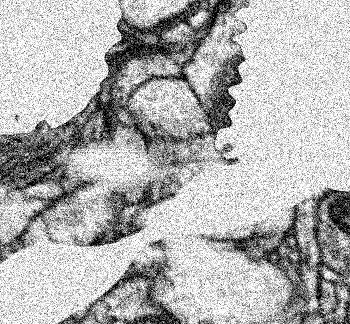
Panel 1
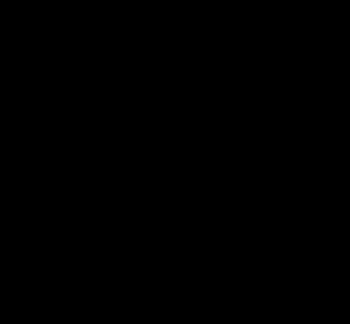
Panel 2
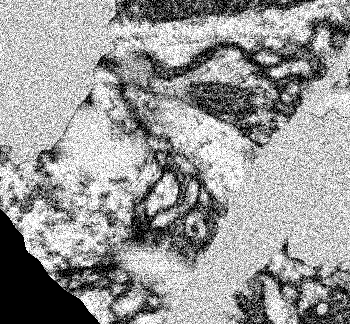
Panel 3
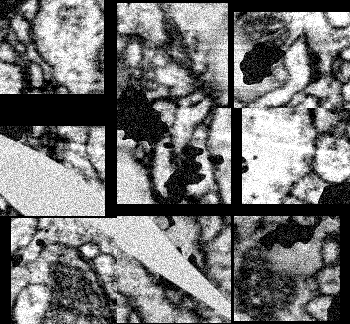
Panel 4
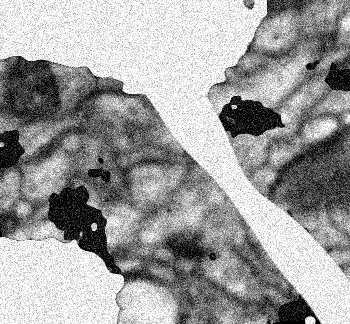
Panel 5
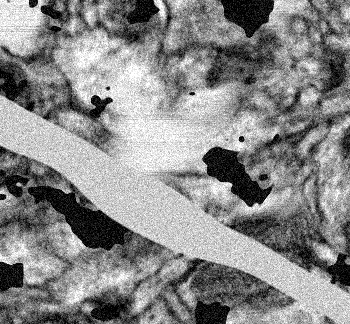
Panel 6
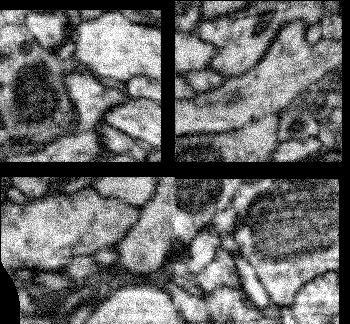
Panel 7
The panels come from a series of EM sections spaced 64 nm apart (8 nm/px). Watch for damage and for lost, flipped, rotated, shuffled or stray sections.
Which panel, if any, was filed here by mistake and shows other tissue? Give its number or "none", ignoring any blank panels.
3

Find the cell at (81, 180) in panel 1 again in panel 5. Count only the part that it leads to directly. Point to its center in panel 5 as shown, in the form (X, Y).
(281, 154)

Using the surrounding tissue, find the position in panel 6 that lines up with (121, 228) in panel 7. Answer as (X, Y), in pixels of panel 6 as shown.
(43, 275)

